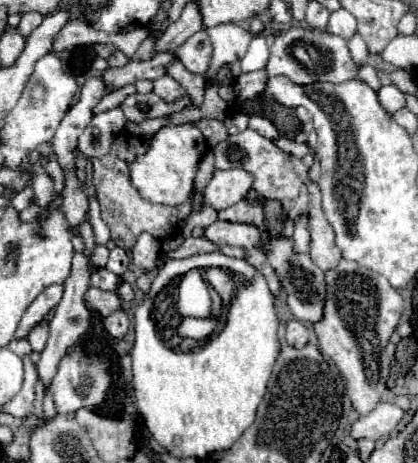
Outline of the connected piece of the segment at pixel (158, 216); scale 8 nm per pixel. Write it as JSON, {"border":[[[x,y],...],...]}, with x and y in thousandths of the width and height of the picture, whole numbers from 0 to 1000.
{"border":[[[287,287],[273,300],[268,322],[263,322],[258,335],[249,335],[239,343],[220,343],[225,404],[230,404],[230,421],[234,421],[239,447],[244,447],[244,473],[263,490],[273,525],[282,533],[301,538],[301,542],[321,533],[330,508],[344,503],[344,499],[368,508],[373,516],[388,516],[388,521],[402,516],[402,512],[416,512],[426,486],[435,482],[435,473],[450,469],[455,456],[459,456],[459,434],[445,434],[445,438],[435,438],[426,447],[397,447],[397,443],[354,438],[349,430],[340,430],[330,421],[330,413],[311,395],[311,365],[306,361],[349,322],[354,322],[354,309],[344,300],[335,300],[325,292],[311,292],[311,287]]]}

